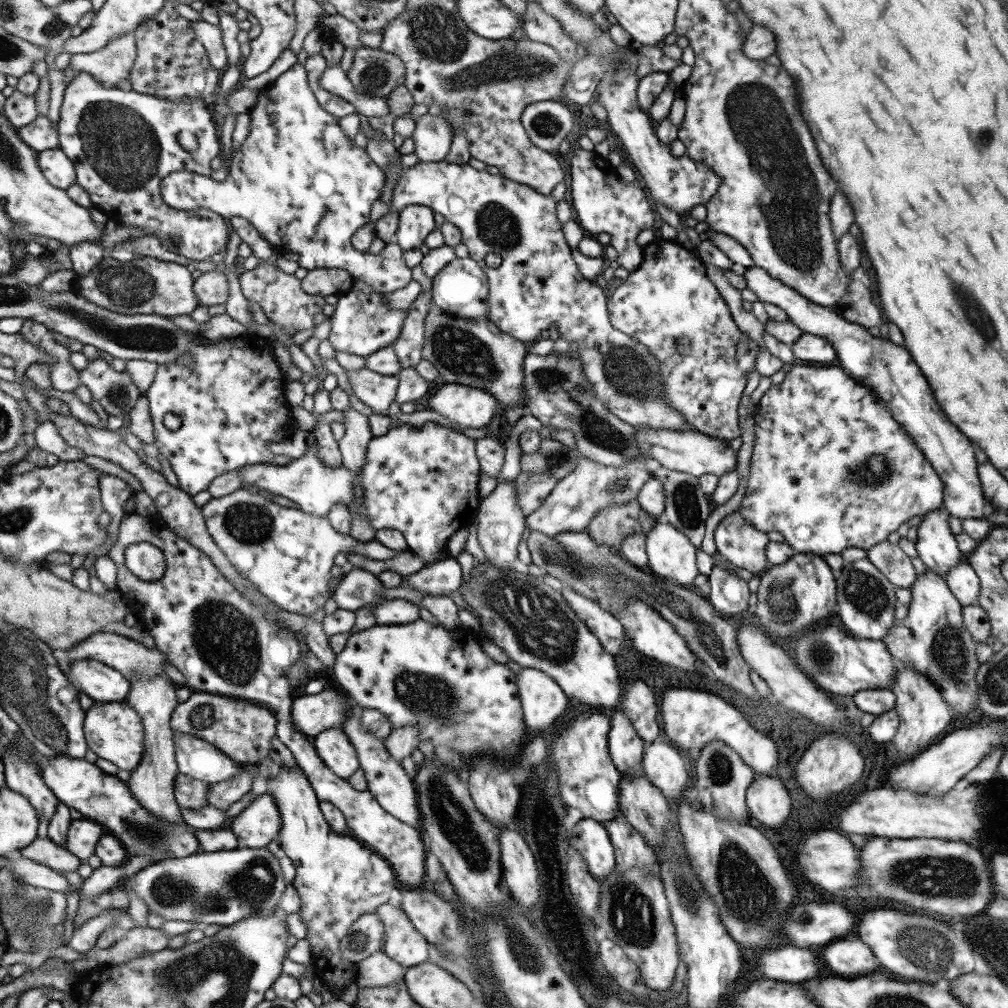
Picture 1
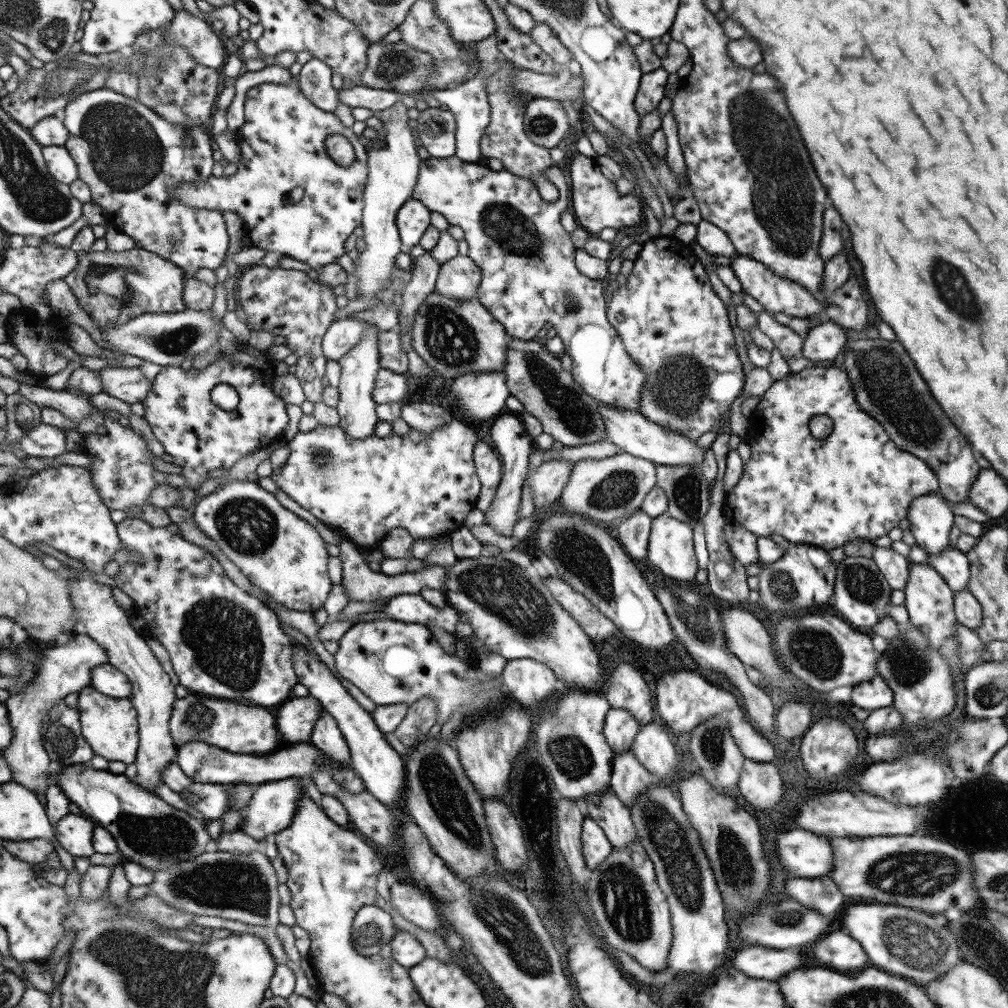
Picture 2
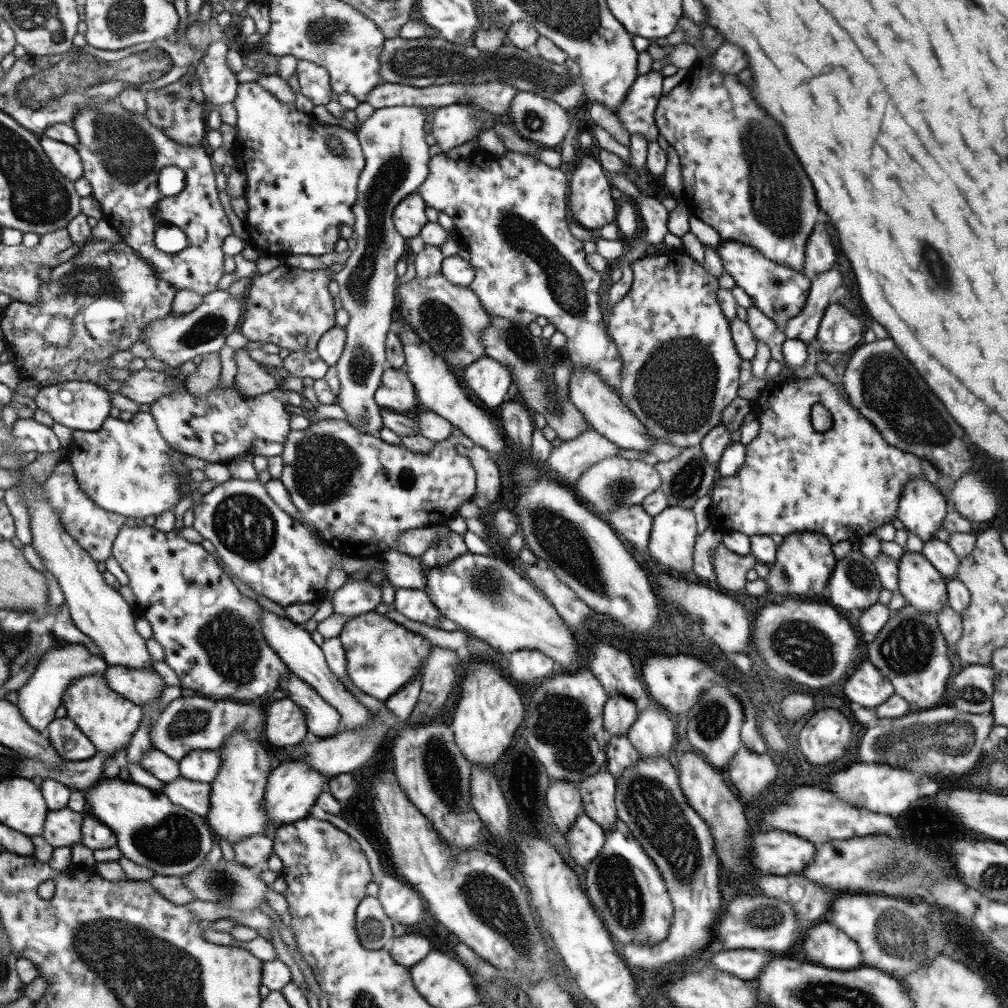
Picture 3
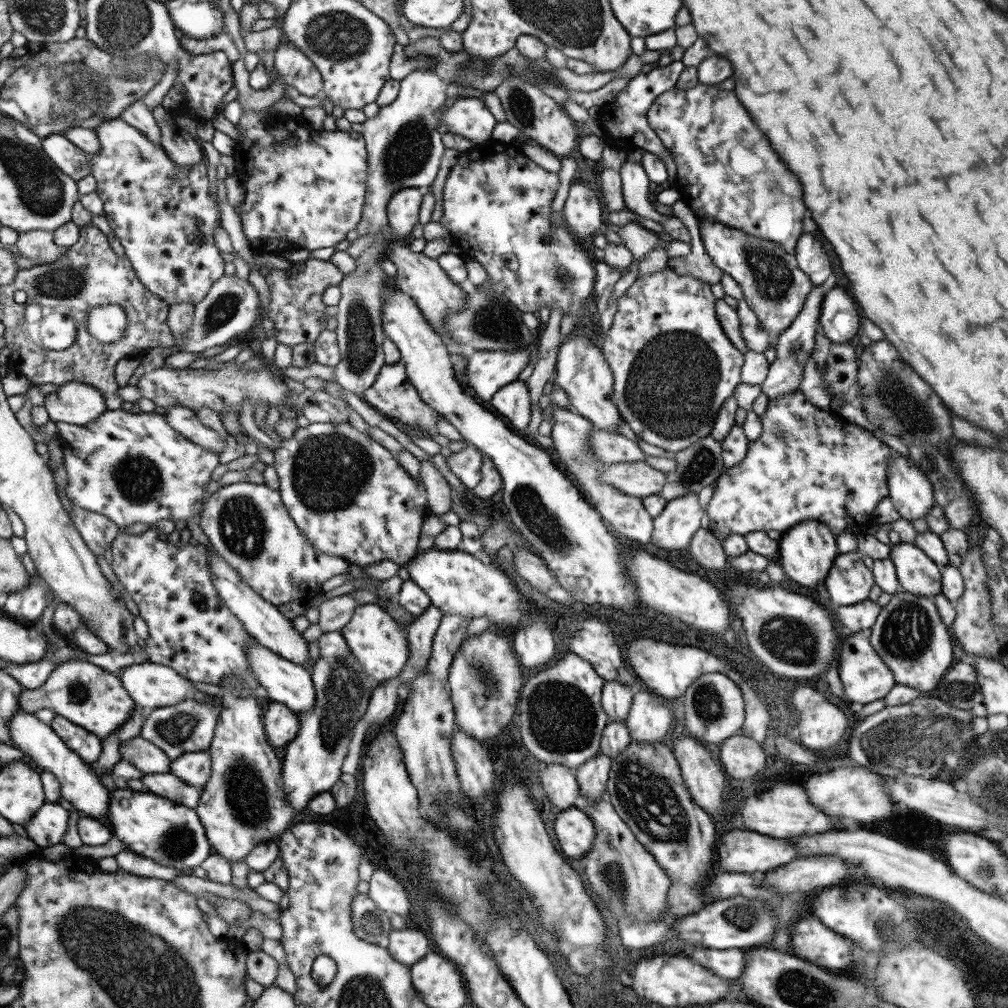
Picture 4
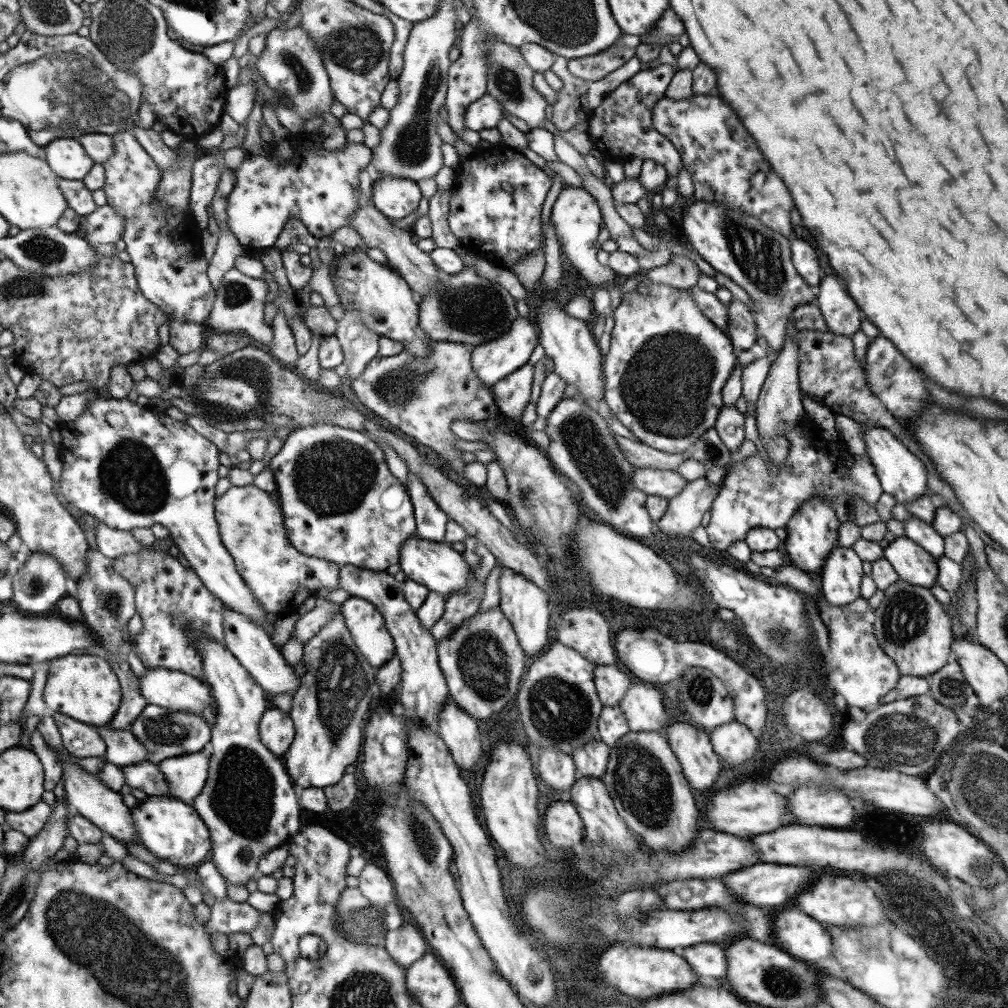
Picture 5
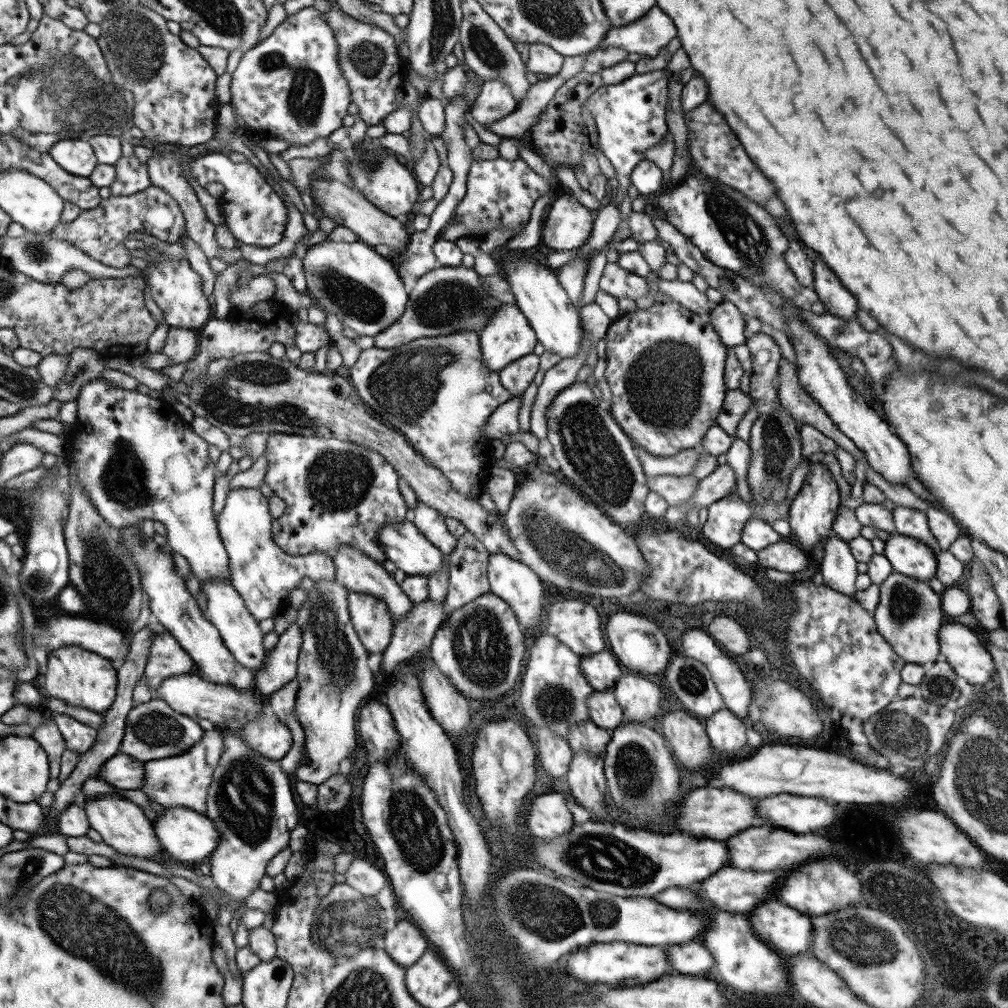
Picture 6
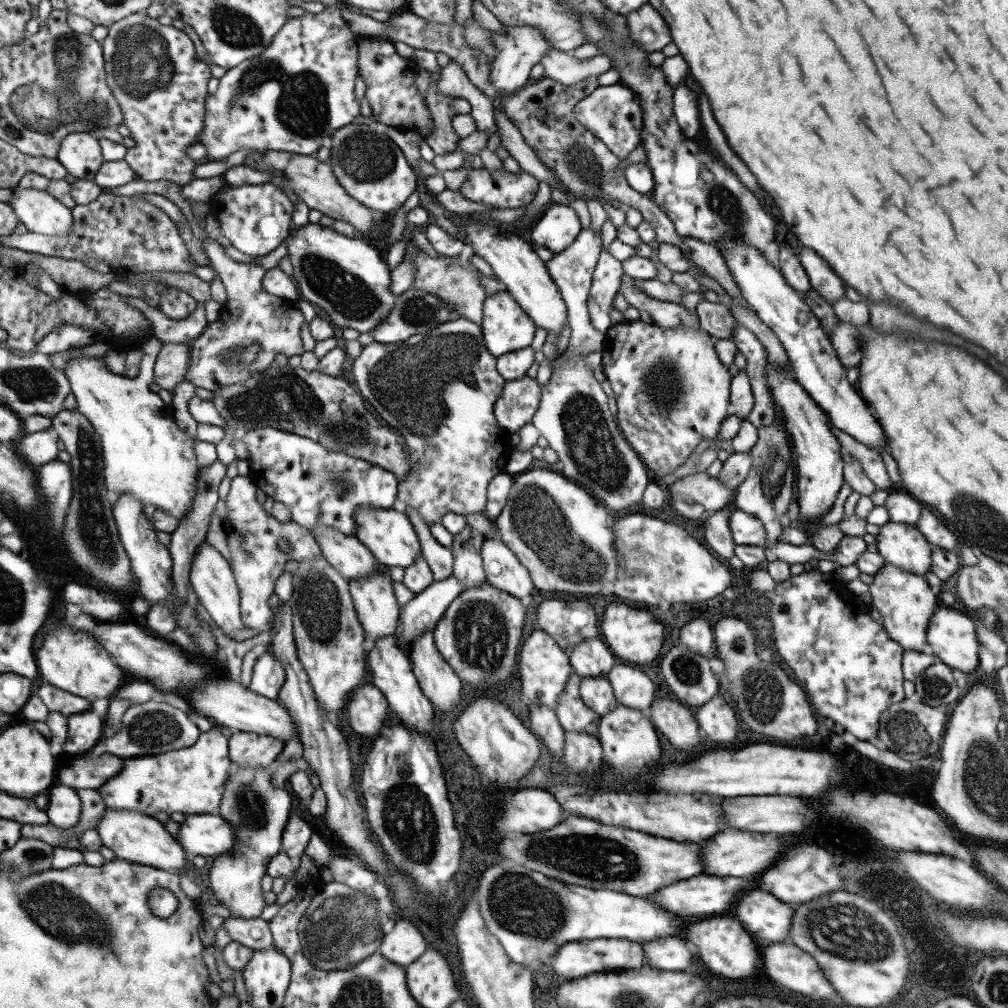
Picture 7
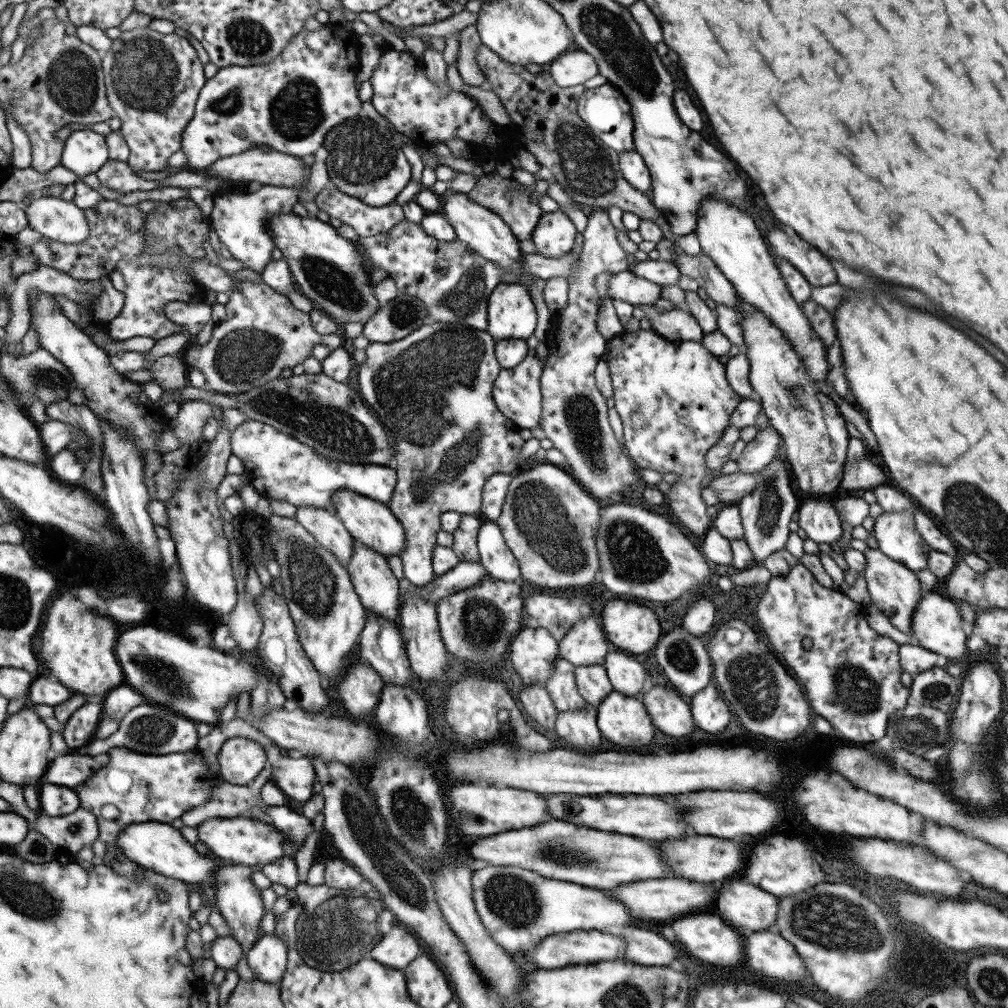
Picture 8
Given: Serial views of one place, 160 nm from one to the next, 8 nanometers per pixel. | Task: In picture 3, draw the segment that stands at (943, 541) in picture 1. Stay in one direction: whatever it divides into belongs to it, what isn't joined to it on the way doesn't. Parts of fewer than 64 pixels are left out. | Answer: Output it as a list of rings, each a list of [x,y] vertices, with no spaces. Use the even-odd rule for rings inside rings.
[[[912,478],[903,486],[898,500],[898,509],[896,517],[903,524],[905,529],[916,534],[922,542],[935,539],[934,534],[938,528],[942,528],[942,520],[949,506],[946,499],[937,489],[933,488],[925,479]]]

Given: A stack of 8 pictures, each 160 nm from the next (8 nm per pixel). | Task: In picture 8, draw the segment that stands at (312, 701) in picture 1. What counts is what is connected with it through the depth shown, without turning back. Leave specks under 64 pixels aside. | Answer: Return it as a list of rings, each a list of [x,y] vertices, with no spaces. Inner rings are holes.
[[[236,737],[229,738],[221,745],[216,762],[221,780],[243,786],[250,784],[267,766],[267,755],[255,741]]]

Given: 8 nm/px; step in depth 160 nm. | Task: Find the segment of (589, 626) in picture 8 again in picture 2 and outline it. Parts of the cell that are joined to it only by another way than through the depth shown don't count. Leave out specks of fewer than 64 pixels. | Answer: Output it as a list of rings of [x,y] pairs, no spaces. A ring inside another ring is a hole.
[[[609,707],[604,718],[602,733],[613,754],[631,750],[638,724],[625,709]]]

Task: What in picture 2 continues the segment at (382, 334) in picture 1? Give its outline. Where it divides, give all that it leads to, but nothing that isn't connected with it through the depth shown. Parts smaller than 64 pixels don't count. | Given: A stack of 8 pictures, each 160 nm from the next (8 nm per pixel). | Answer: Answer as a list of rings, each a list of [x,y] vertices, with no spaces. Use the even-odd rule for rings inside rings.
[[[348,316],[345,319],[332,321],[326,328],[321,340],[322,356],[328,361],[339,361],[357,342],[366,331],[367,322],[357,321]]]

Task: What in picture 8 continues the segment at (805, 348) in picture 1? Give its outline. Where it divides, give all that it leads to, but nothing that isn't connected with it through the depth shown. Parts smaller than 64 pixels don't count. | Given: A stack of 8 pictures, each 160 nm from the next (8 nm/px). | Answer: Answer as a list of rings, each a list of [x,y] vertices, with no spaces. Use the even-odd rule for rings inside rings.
[[[771,230],[765,236],[775,259],[786,260],[797,269],[803,279],[813,287],[831,286],[836,284],[835,272],[829,266],[827,258],[823,258],[813,246],[803,242],[797,236],[789,236],[781,230]]]

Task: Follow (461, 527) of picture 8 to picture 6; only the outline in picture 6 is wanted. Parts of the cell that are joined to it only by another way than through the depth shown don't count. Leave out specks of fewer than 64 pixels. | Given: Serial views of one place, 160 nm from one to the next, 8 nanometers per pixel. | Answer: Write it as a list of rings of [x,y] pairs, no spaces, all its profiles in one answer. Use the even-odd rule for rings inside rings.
[[[469,532],[456,538],[453,550],[445,556],[448,587],[444,598],[444,620],[457,607],[489,591],[485,576],[488,550]]]

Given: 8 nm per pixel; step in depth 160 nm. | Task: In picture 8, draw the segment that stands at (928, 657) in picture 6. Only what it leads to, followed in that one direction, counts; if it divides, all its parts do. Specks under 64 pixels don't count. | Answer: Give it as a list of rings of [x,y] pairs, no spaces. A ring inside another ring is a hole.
[[[869,548],[862,552],[862,555],[865,564],[861,576],[866,582],[870,602],[875,604],[878,610],[889,619],[892,626],[911,636],[910,618],[919,597],[925,594],[925,591],[920,590],[916,574],[901,563],[895,562],[879,552],[879,549]]]

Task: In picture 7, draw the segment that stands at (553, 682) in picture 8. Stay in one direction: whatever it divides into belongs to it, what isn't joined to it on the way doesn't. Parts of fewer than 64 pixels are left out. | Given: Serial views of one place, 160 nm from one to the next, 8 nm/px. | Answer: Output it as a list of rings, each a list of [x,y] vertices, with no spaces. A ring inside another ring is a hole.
[[[573,671],[566,678],[566,682],[563,694],[559,696],[554,708],[559,725],[564,731],[584,732],[596,736],[600,717],[579,699],[580,676]]]

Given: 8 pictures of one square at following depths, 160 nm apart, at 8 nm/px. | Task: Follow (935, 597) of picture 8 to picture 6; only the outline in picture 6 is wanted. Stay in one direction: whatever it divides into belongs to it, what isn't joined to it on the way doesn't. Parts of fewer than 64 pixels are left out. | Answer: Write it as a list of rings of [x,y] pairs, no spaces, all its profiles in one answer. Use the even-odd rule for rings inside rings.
[[[955,622],[941,623],[937,640],[940,659],[969,685],[982,687],[995,674],[990,652],[971,628]]]

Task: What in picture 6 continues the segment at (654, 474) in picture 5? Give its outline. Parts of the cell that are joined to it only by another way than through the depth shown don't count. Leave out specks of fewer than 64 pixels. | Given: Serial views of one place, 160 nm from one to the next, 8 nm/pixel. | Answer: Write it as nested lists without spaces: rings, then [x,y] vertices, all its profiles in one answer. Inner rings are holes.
[[[661,474],[649,476],[646,479],[648,491],[655,492],[667,506],[681,506],[691,498],[691,493],[697,487],[698,478],[693,475],[673,476]]]

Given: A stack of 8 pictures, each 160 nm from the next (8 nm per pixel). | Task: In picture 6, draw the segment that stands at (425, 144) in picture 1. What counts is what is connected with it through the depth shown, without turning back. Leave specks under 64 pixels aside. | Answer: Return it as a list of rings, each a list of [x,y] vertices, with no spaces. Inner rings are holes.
[[[501,79],[484,81],[481,92],[476,96],[474,104],[470,107],[471,116],[481,125],[498,121],[506,114],[512,113],[517,107],[510,88]]]

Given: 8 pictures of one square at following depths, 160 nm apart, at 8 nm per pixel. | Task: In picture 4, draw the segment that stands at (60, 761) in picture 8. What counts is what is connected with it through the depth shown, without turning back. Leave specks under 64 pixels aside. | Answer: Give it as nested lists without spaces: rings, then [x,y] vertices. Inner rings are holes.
[[[170,773],[144,774],[140,776],[140,782],[144,790],[187,808],[194,809],[200,797],[201,789],[185,784]]]

